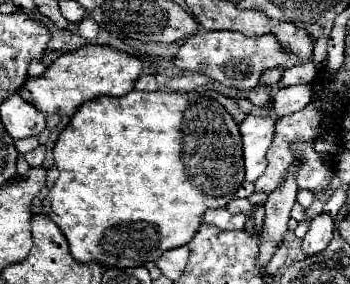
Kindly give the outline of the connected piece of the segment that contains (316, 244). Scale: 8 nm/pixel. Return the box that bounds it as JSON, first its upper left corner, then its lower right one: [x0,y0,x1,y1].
[301,214,333,256]

